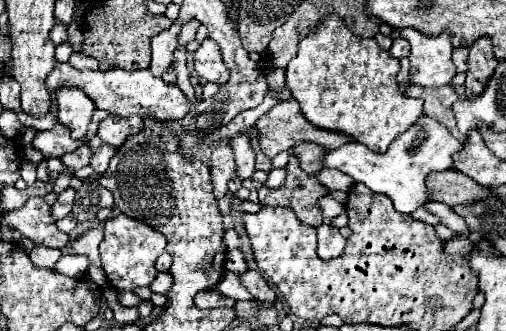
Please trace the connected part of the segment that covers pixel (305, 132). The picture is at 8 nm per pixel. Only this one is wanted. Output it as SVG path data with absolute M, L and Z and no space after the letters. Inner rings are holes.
M290 100L290 102L278 102L270 112L266 112L258 122L256 122L256 134L258 134L258 142L260 142L260 150L268 156L268 158L274 158L276 154L284 152L284 150L290 150L294 144L298 142L314 142L314 144L320 144L324 148L340 148L342 144L350 142L348 136L340 134L340 132L324 132L316 126L312 126L302 114L300 114L300 106L296 104L296 100Z

